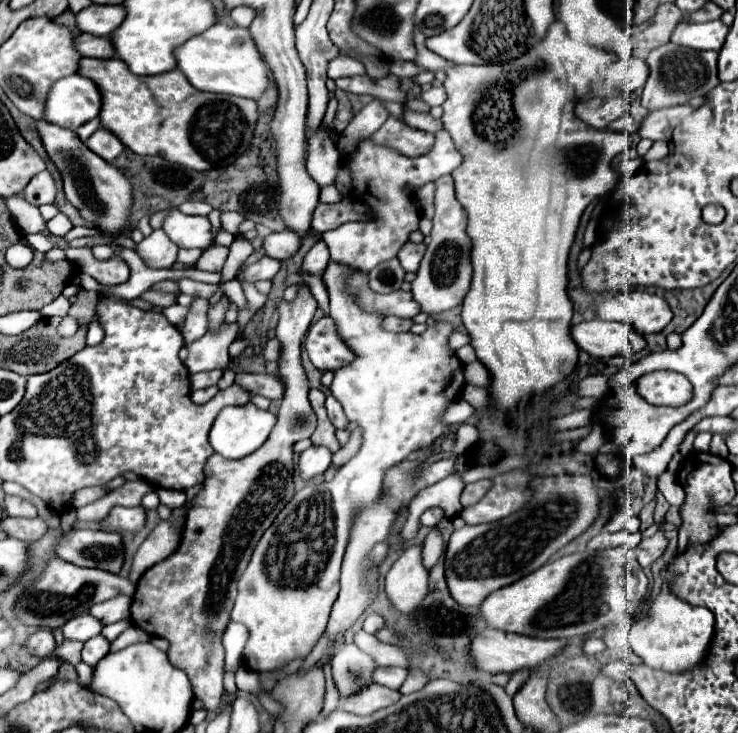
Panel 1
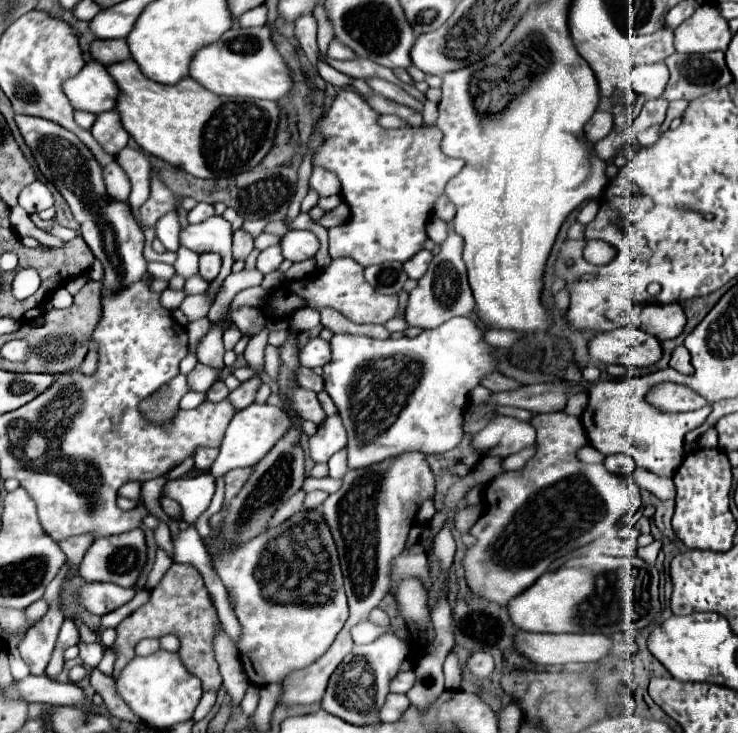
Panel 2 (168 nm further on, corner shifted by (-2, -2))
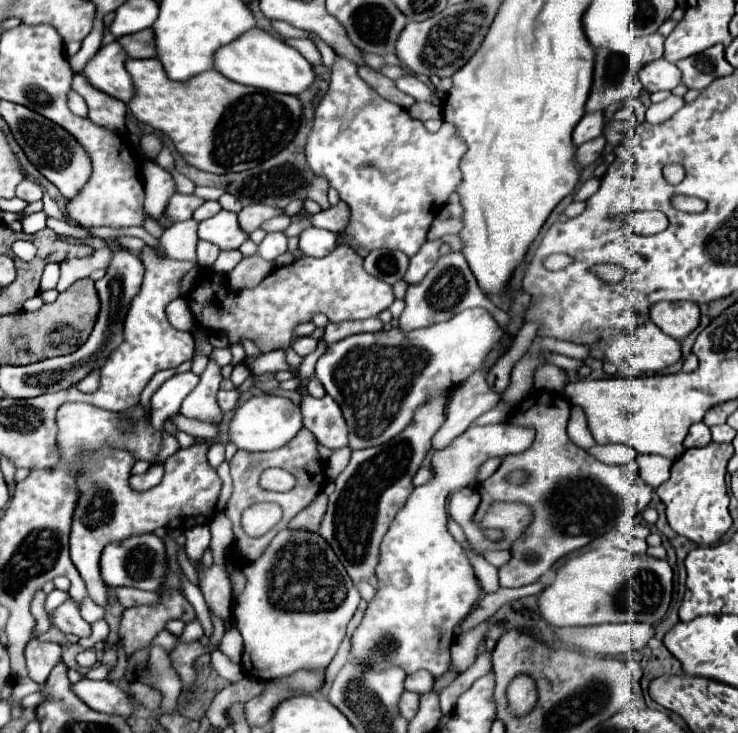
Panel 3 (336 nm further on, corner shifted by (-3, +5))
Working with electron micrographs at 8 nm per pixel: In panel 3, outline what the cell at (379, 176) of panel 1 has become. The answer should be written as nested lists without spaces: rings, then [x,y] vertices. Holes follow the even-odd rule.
[[[336,57],[330,89],[316,107],[312,133],[306,141],[306,159],[316,175],[328,177],[330,185],[352,211],[348,227],[336,235],[338,245],[362,247],[366,251],[380,247],[398,249],[412,257],[426,243],[432,219],[442,211],[448,195],[462,179],[458,163],[466,153],[466,145],[456,137],[456,129],[450,123],[442,123],[436,133],[426,131],[422,121],[412,119],[404,109],[380,97],[356,71],[358,67],[354,63]]]

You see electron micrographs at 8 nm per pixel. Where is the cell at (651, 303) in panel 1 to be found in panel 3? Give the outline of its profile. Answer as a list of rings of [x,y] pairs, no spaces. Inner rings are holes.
[[[680,301],[680,303],[656,303],[650,309],[650,321],[660,327],[666,335],[680,341],[688,337],[700,321],[700,309],[692,301]]]

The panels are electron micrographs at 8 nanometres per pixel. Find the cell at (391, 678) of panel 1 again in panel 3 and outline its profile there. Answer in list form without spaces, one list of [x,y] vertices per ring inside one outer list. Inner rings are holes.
[[[416,671],[408,675],[404,681],[404,687],[414,693],[426,693],[432,689],[432,685],[434,685],[434,677],[428,671]]]

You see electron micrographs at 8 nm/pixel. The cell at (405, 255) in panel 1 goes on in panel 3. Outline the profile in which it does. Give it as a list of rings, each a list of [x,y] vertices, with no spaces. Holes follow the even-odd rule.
[[[428,241],[426,245],[420,247],[420,251],[410,259],[410,265],[408,265],[408,271],[404,275],[404,281],[408,285],[412,283],[418,283],[436,263],[438,259],[438,249],[440,249],[440,243],[442,241]]]

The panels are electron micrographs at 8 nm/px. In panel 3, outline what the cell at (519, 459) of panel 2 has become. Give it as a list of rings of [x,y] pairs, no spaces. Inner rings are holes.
[[[494,457],[494,459],[488,459],[482,467],[480,467],[480,473],[478,473],[478,481],[484,481],[486,477],[490,477],[498,467],[500,467],[500,457]]]

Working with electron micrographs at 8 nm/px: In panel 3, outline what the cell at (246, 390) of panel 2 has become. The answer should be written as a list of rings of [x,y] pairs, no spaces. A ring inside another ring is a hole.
[[[232,389],[232,391],[218,391],[218,405],[220,409],[226,413],[230,409],[234,409],[240,401],[240,391]]]

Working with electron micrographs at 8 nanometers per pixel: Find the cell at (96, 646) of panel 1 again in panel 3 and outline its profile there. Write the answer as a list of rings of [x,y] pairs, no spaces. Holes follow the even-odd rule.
[[[66,599],[52,615],[54,625],[62,633],[72,633],[76,637],[88,637],[90,635],[90,625],[80,617],[80,607],[76,601]]]

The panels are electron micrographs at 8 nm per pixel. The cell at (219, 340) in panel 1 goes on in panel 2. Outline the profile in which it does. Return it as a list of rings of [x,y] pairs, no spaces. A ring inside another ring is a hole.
[[[197,364],[195,370],[187,376],[187,384],[189,384],[189,390],[193,392],[207,392],[215,382],[215,378],[217,378],[217,372],[213,368],[205,368],[205,364]]]

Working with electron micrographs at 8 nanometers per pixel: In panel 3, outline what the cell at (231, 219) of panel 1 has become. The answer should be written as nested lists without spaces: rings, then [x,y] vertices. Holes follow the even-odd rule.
[[[274,217],[274,219],[264,221],[260,225],[260,229],[264,229],[266,233],[270,233],[270,231],[284,231],[288,225],[290,225],[290,217]]]

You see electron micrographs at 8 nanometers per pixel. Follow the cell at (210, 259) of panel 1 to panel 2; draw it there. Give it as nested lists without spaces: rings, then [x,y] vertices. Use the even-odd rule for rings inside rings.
[[[199,254],[199,274],[203,278],[207,278],[209,282],[219,274],[221,270],[221,260],[215,254]]]

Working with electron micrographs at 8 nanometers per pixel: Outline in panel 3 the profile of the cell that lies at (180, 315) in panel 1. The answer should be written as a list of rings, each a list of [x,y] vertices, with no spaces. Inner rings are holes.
[[[220,211],[198,225],[198,239],[218,245],[220,251],[234,251],[248,239],[248,235],[238,227],[236,213]]]

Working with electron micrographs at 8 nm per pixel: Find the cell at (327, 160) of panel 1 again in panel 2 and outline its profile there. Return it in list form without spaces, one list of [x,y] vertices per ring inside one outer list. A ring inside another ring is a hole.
[[[313,168],[313,174],[309,178],[309,188],[315,190],[319,196],[333,196],[339,194],[339,180],[335,174],[323,168]]]

